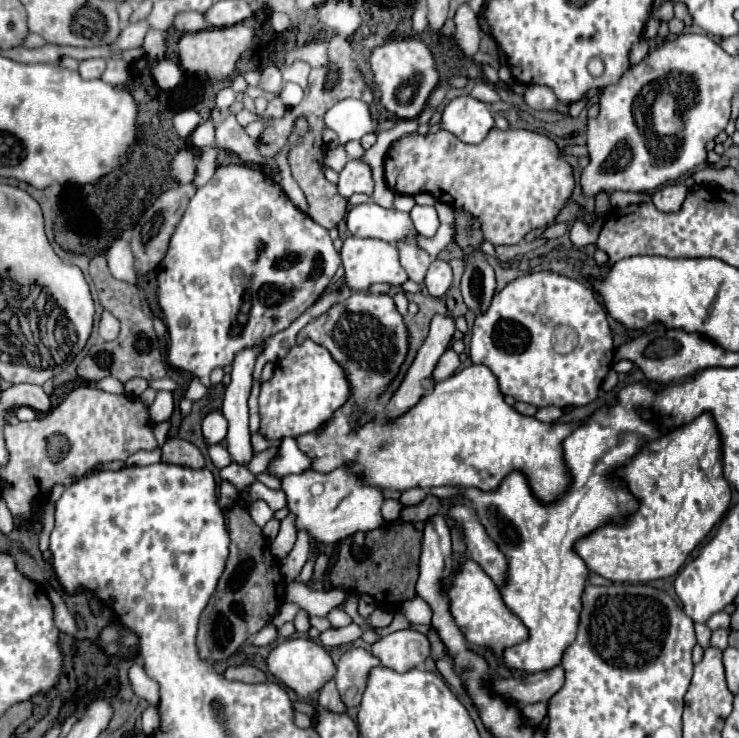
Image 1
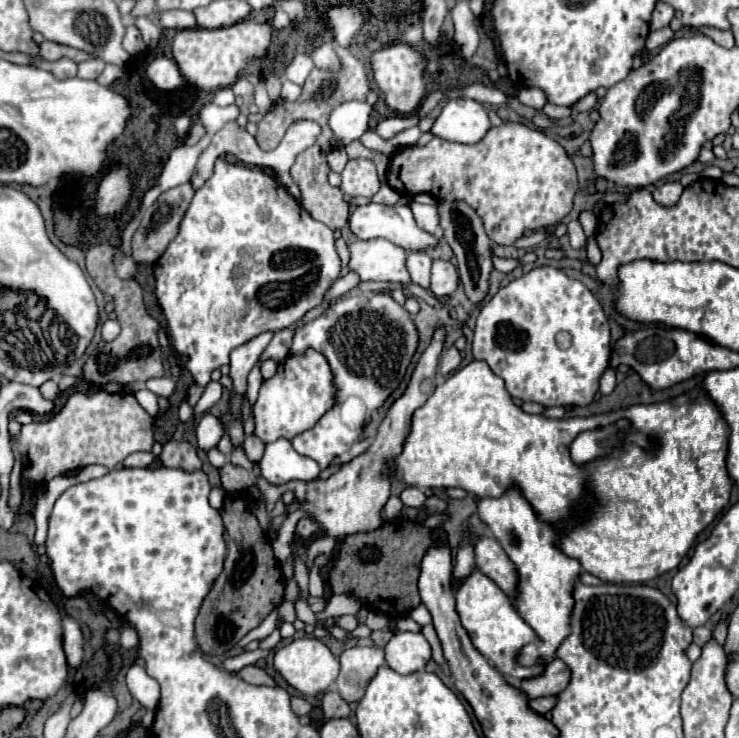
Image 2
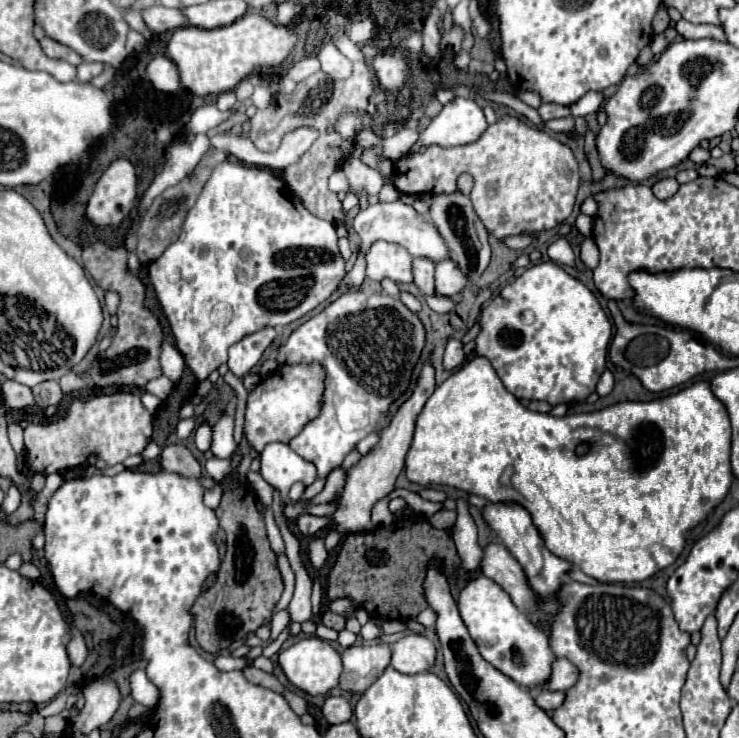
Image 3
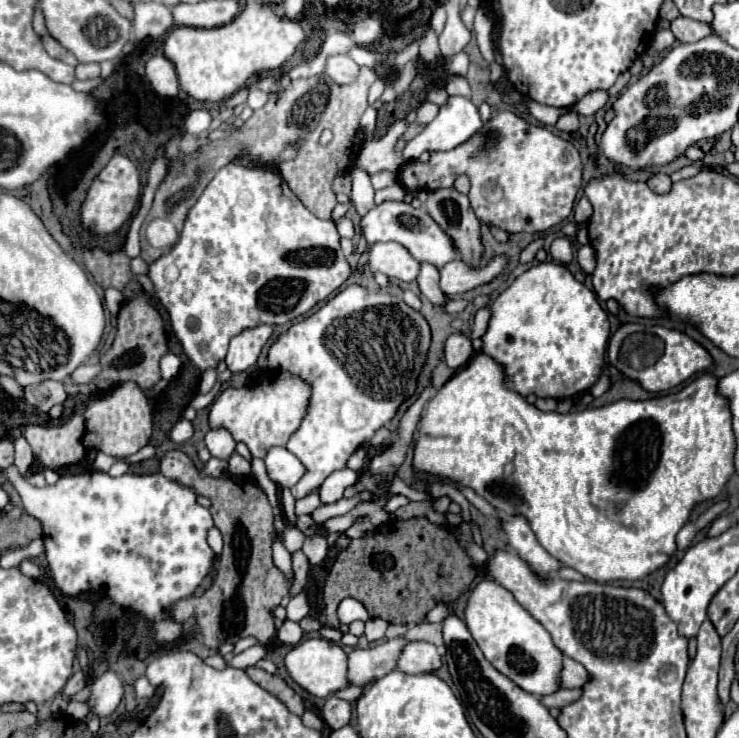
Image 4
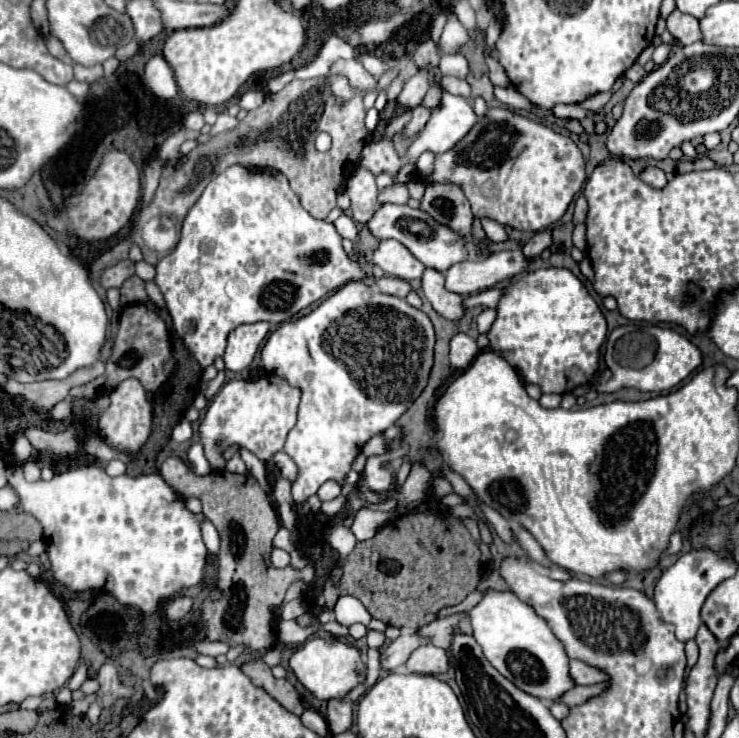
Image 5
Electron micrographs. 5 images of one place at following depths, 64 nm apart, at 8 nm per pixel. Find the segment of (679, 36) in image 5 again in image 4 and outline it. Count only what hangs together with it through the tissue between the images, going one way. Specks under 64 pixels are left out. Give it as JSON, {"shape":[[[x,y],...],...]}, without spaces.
{"shape":[[[678,16],[670,24],[670,30],[674,32],[674,36],[680,42],[696,42],[696,40],[702,40],[702,38],[714,34],[714,30],[710,30],[710,24],[696,22],[696,20],[690,20],[690,18],[684,18],[684,16]]]}

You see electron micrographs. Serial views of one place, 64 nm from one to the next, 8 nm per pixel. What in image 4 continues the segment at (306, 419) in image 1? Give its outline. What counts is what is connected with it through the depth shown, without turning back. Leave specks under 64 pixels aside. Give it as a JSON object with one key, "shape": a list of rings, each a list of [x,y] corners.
{"shape":[[[274,372],[274,374],[276,374],[274,378],[264,378],[256,384],[224,390],[210,410],[210,426],[228,428],[236,442],[244,442],[250,448],[254,458],[264,458],[270,446],[286,446],[290,434],[294,434],[294,430],[298,430],[298,426],[302,424],[302,418],[306,416],[306,406],[310,406],[310,386],[306,386],[302,378],[294,378],[294,374],[290,372]]]}

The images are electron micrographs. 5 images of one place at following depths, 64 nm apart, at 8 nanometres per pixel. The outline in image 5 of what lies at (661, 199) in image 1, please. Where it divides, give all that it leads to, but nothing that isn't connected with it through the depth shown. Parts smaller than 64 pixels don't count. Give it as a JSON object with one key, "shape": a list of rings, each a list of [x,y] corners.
{"shape":[[[650,166],[650,168],[646,168],[644,172],[642,172],[642,176],[640,176],[648,186],[652,186],[652,188],[664,188],[666,184],[668,184],[668,180],[666,180],[666,174],[660,170],[660,168],[654,168],[654,166]]]}

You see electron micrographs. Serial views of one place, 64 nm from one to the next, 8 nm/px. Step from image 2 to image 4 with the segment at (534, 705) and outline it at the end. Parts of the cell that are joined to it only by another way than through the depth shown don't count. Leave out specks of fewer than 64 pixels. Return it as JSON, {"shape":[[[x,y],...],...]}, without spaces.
{"shape":[[[560,688],[560,690],[558,690],[558,692],[554,692],[554,694],[542,696],[542,698],[540,698],[540,702],[542,702],[546,708],[564,708],[566,704],[574,702],[578,696],[580,696],[580,690],[578,690],[578,688],[574,688],[574,690]]]}

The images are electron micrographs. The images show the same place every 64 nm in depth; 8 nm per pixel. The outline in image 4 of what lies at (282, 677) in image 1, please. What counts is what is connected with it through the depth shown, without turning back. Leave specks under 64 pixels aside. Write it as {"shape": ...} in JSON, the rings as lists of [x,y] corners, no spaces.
{"shape":[[[308,638],[302,640],[298,646],[294,646],[286,656],[284,656],[284,664],[286,670],[290,674],[290,678],[302,686],[306,692],[310,692],[312,696],[318,698],[328,698],[334,692],[342,690],[348,686],[348,678],[346,678],[346,652],[342,646],[328,642],[324,638]]]}

